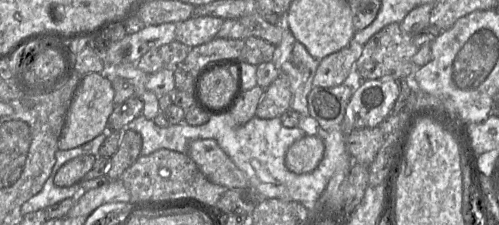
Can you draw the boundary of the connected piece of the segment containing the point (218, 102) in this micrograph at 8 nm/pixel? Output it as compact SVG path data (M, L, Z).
M215 68L200 81L200 97L212 110L223 110L229 107L235 93L235 68Z

